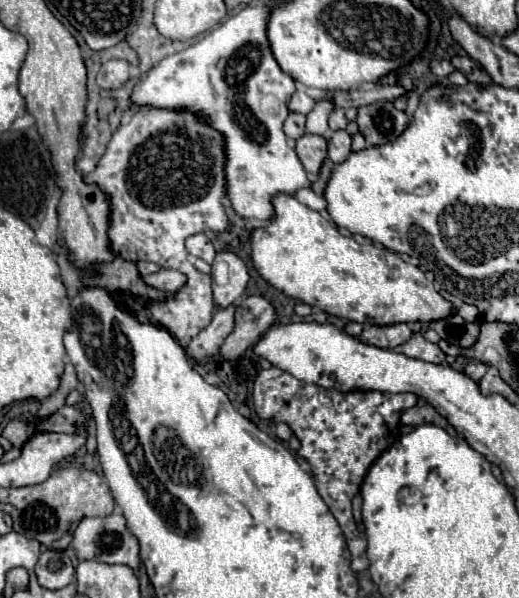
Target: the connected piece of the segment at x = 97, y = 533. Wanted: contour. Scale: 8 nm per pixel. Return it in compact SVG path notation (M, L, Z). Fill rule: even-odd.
M112 513L108 517L84 517L74 531L72 547L78 559L96 559L102 563L122 563L132 567L136 577L140 577L140 557L138 557L138 541L126 529L126 519L120 513Z

